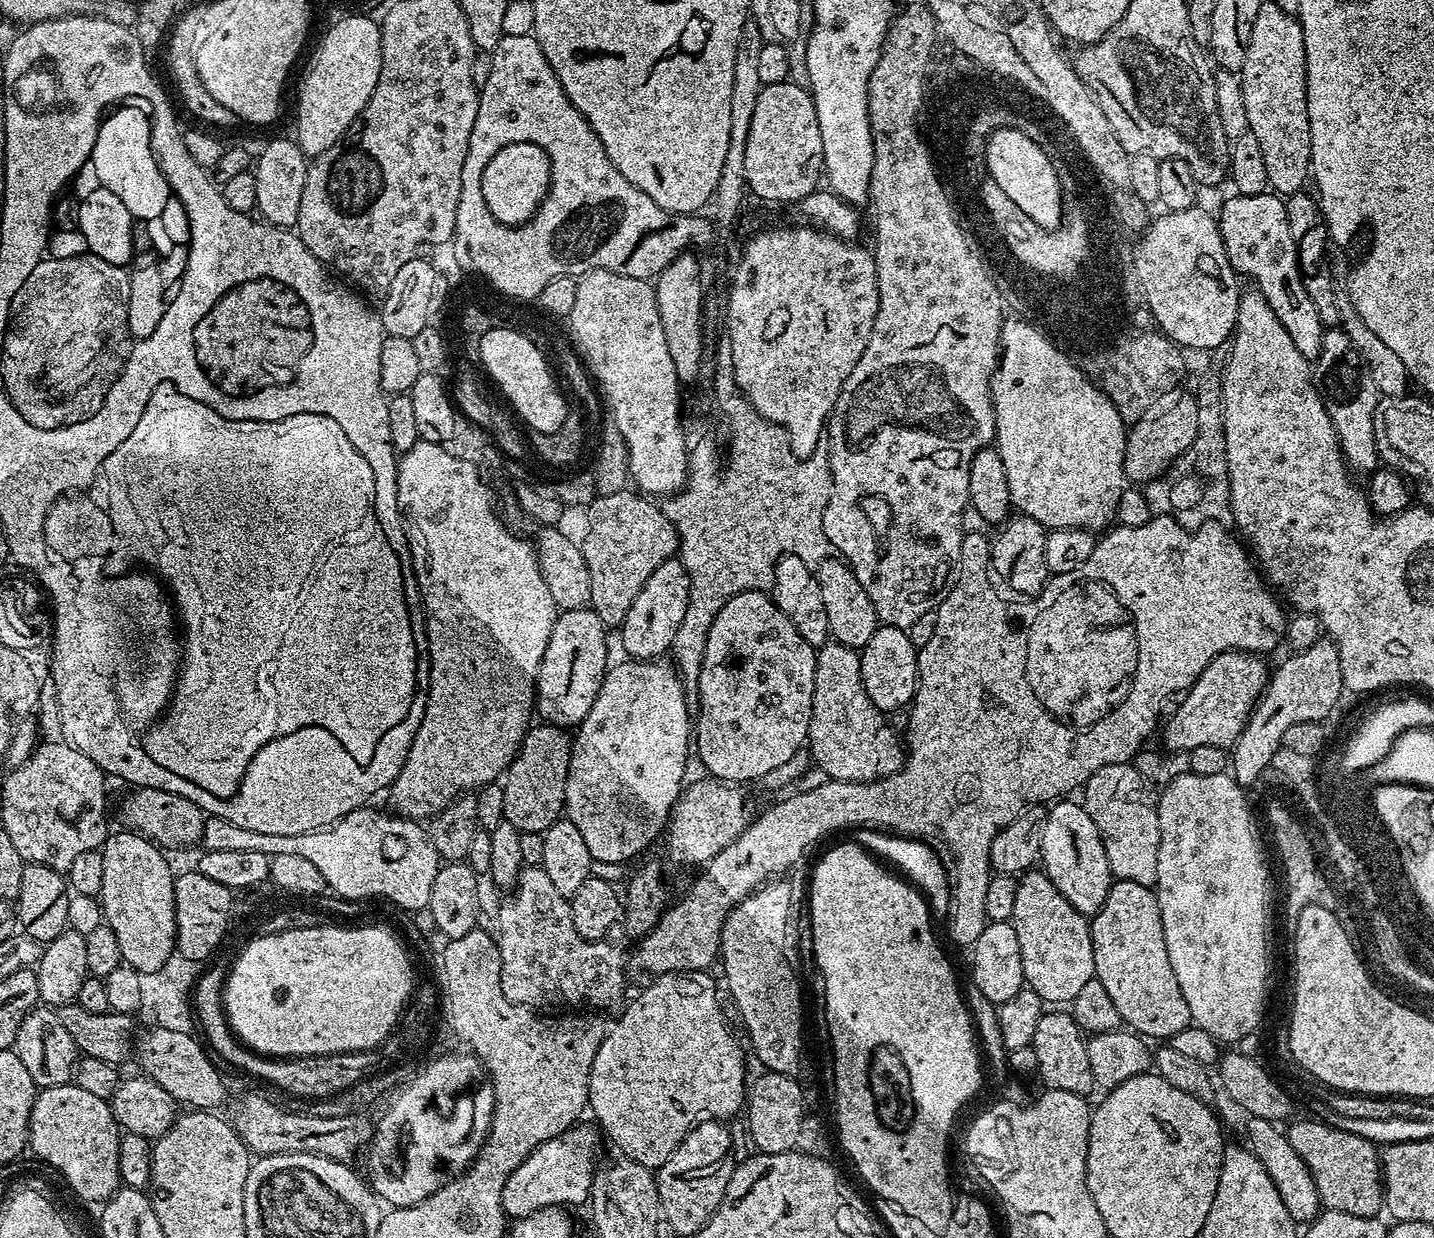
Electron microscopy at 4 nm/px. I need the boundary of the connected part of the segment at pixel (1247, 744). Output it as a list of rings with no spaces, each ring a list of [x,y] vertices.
[[[1331,642],[1310,646],[1310,650],[1292,652],[1289,660],[1281,662],[1271,673],[1268,685],[1260,695],[1250,718],[1230,749],[1230,772],[1241,786],[1249,786],[1260,776],[1260,771],[1272,763],[1274,754],[1284,743],[1286,730],[1299,724],[1318,724],[1336,708],[1346,689],[1342,682],[1340,652]]]

